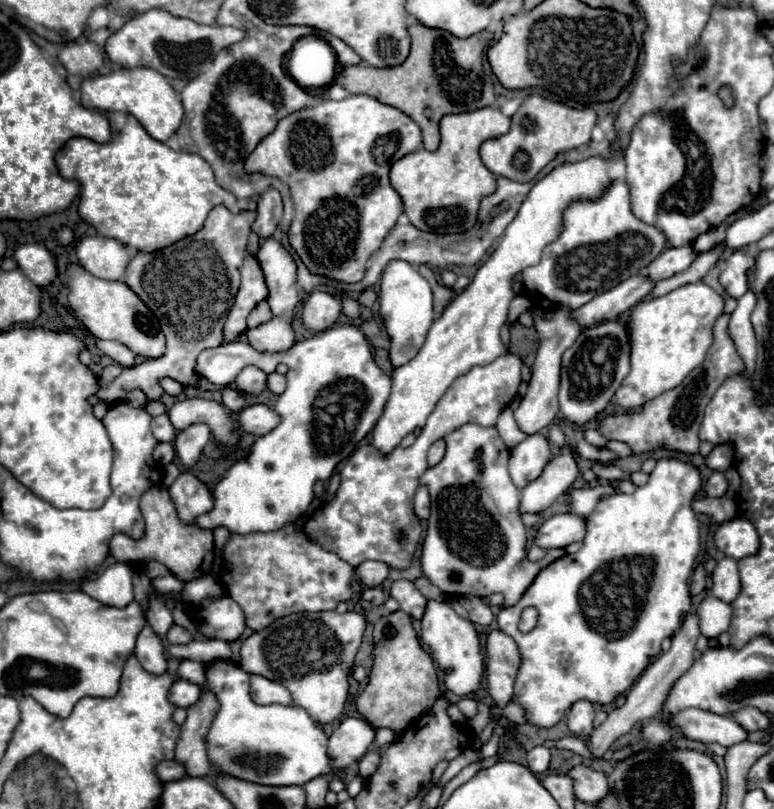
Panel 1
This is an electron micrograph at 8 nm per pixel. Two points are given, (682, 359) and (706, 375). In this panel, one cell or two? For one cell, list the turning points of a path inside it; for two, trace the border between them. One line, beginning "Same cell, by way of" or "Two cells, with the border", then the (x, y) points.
Two cells, with the border (648, 402), (660, 396), (663, 392), (677, 388), (695, 368), (700, 368), (703, 365), (707, 352), (713, 345), (713, 328), (717, 318), (719, 318)

